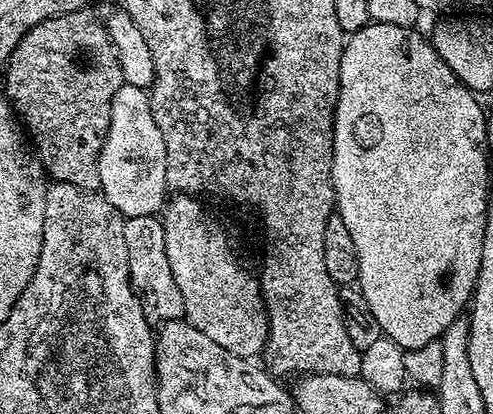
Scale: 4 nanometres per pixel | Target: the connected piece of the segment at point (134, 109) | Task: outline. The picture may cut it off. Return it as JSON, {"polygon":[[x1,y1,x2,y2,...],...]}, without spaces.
{"polygon":[[125,83,112,95,110,122,106,136,102,138,102,150,98,156,98,189,103,197,120,211,123,217,161,214,167,200,166,148,164,135,152,119,149,92]]}

